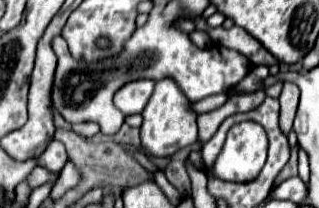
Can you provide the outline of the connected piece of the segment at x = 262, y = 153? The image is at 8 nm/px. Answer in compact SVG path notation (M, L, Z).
M237 123L229 129L223 146L225 162L215 163L209 173L225 181L247 183L262 170L267 159L268 145L265 129L259 123Z

